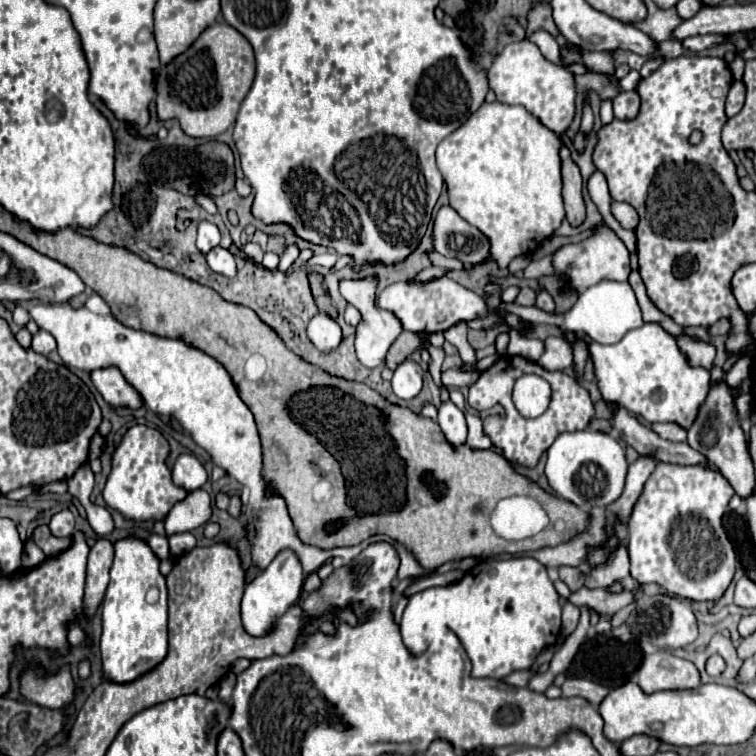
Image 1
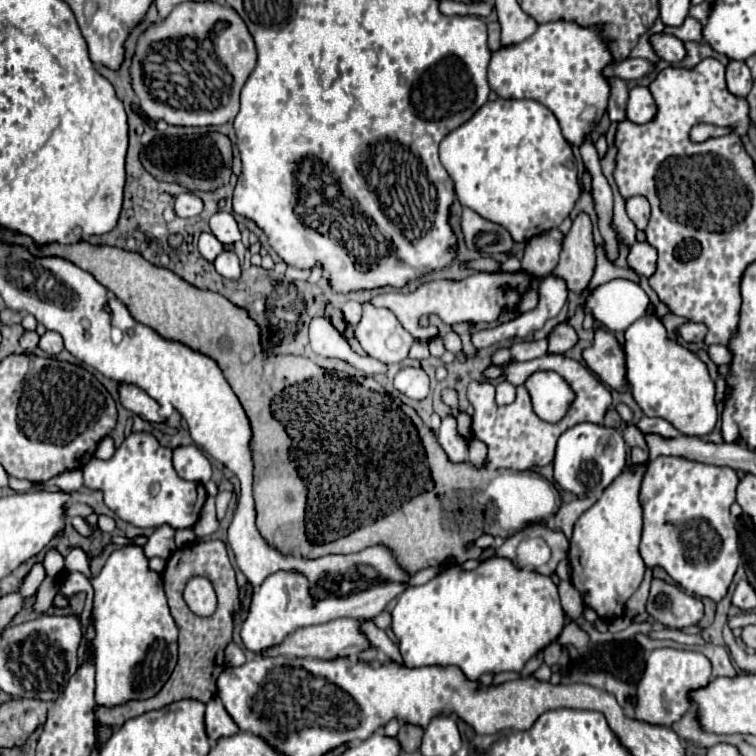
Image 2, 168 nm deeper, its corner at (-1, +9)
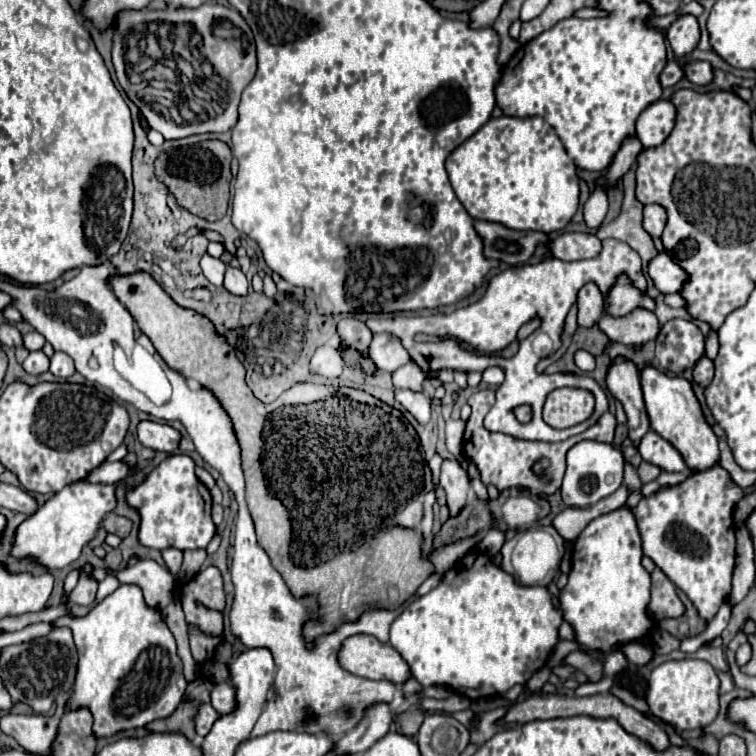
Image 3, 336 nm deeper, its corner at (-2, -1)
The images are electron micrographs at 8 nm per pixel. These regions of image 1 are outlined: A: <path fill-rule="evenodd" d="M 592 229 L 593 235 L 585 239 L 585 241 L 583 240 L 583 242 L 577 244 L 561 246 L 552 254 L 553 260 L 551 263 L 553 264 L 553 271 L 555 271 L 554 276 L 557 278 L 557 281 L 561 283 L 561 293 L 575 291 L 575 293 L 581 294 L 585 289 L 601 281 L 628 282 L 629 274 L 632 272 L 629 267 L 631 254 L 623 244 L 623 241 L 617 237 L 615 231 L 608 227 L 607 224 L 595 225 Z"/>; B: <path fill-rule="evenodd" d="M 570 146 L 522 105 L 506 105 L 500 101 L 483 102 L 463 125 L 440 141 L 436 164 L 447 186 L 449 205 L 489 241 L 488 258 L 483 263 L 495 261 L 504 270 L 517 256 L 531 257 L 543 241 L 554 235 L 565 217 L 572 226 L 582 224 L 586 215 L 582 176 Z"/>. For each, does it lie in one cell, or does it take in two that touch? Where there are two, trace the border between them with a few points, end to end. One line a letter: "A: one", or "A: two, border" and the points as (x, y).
A: one
B: two, border (561, 138), (559, 145), (561, 197), (566, 216)

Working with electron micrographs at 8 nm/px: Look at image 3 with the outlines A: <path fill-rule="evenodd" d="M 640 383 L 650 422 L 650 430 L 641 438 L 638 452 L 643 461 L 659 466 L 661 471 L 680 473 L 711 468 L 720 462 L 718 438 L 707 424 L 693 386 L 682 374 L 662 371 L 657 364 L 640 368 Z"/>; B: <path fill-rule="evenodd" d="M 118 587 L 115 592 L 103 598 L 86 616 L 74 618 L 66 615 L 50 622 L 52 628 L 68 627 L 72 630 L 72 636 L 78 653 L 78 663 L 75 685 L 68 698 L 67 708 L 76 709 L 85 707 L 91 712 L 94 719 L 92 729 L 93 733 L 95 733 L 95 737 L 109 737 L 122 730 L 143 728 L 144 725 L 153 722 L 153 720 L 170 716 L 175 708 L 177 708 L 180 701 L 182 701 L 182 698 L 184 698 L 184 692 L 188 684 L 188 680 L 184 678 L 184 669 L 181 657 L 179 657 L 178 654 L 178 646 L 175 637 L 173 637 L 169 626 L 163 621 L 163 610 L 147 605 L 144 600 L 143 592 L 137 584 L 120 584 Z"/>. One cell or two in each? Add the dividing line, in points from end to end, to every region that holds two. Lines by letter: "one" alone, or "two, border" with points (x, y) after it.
A: two, border (650, 429), (662, 435), (677, 450), (689, 471)
B: one

